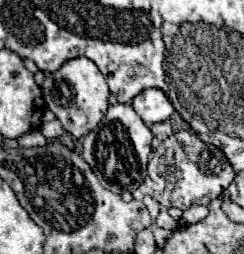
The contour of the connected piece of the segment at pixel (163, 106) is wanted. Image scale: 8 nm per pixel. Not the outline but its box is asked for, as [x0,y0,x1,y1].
[132,88,174,124]

